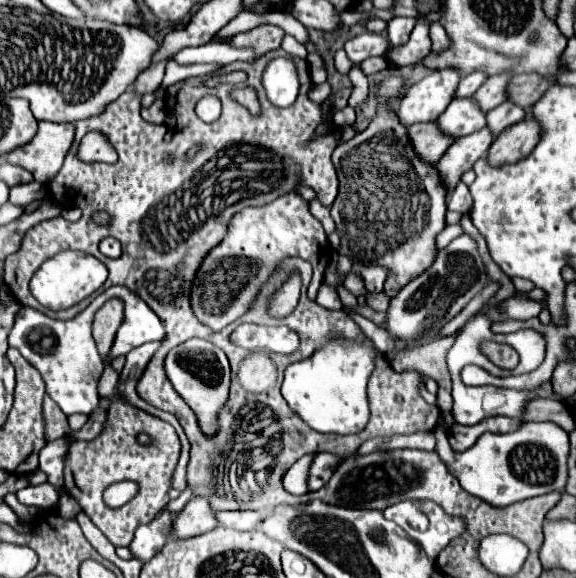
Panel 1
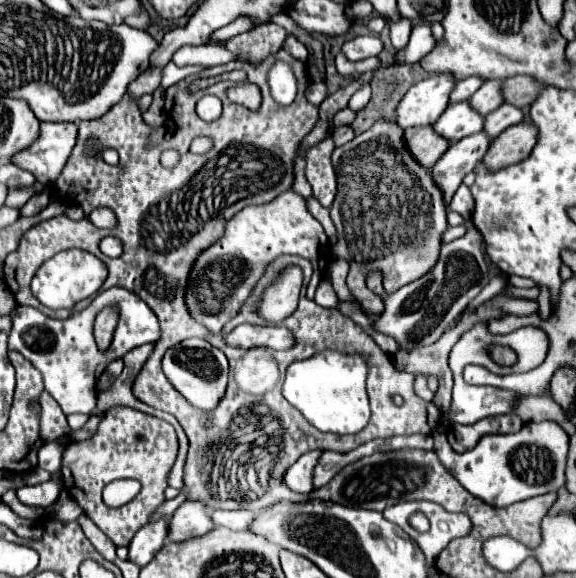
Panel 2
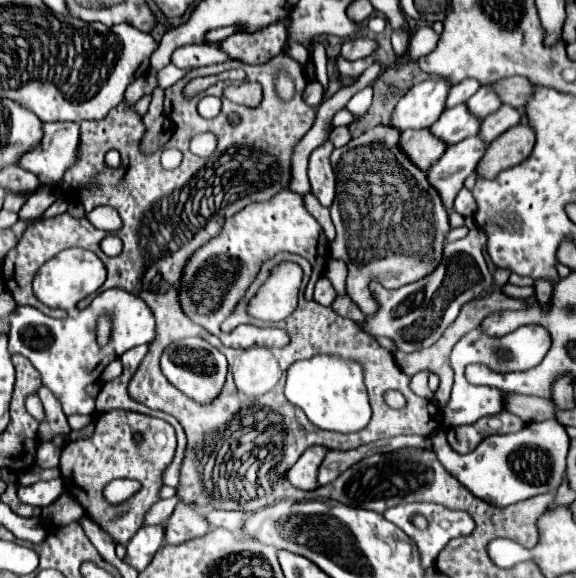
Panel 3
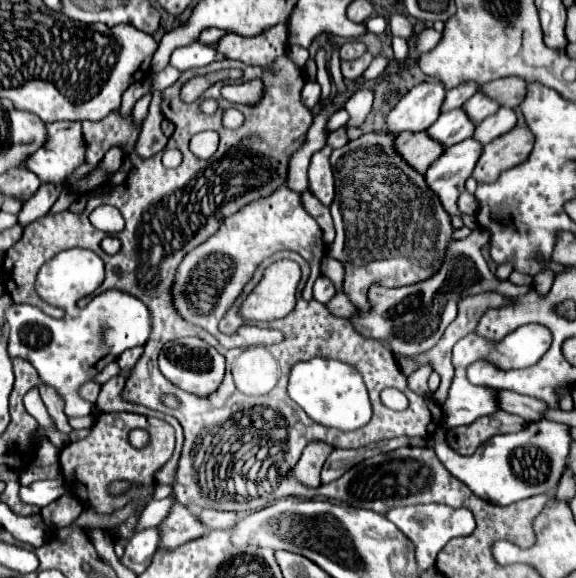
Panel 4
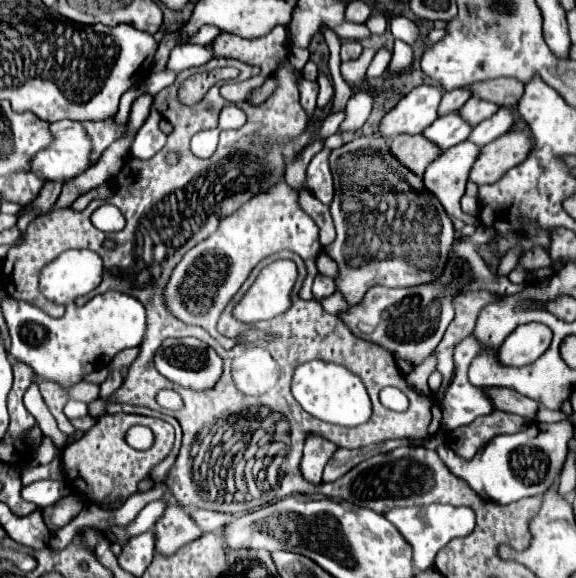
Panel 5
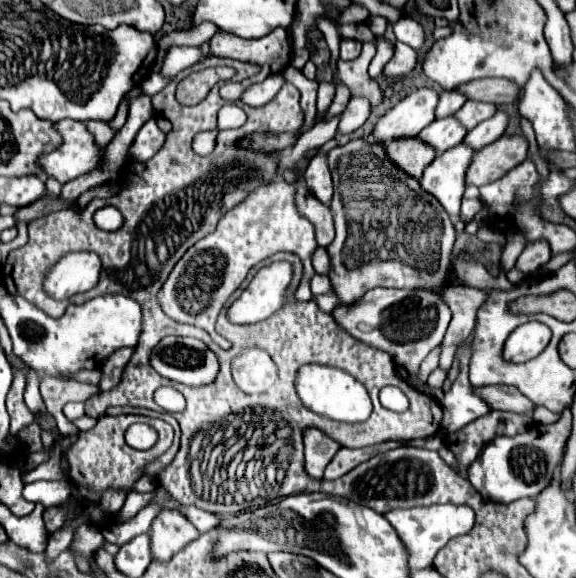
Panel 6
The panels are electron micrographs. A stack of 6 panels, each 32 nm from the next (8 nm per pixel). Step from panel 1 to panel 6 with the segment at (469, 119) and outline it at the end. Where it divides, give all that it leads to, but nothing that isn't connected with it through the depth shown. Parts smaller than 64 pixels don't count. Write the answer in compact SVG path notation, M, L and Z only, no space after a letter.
M442 118L442 120L434 120L432 124L428 124L428 128L424 128L420 132L420 138L424 144L432 146L436 150L436 154L442 154L444 150L456 146L462 142L462 138L468 134L468 130L454 118Z

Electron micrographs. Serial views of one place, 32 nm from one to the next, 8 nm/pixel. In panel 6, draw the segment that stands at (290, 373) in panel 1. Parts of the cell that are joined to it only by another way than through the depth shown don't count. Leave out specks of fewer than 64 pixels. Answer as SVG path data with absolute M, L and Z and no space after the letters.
M308 364L300 368L296 390L306 408L332 420L362 422L372 412L372 402L366 388L356 378L352 378L350 374L344 374L344 370L338 370L338 368L328 368L328 366L318 366L318 364Z

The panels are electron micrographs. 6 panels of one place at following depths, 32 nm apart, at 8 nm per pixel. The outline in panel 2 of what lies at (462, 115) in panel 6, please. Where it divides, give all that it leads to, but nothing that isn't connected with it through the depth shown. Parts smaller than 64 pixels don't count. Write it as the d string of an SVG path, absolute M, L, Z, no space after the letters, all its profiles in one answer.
M488 80L488 82L484 82L478 88L478 92L468 100L470 106L478 114L482 114L482 116L494 112L504 102L502 96L500 96L500 84L502 84L502 80Z

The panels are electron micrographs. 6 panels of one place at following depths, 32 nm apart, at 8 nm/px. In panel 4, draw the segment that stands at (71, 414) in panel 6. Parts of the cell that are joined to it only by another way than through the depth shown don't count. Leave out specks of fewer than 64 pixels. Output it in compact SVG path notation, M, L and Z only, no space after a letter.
M120 290L98 294L84 308L70 308L64 318L56 320L30 304L12 304L6 308L6 322L10 326L8 354L30 362L44 384L52 384L64 398L64 414L88 416L92 404L78 396L78 388L92 380L106 364L128 348L144 345L150 336L150 316L142 300Z

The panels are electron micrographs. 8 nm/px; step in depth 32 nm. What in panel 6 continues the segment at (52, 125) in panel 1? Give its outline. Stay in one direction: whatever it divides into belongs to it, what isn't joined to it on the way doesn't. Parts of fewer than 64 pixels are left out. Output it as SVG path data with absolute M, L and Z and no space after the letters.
M60 120L56 122L64 142L58 150L40 158L46 176L54 176L60 184L66 184L82 174L88 174L102 164L104 150L96 144L84 122Z

